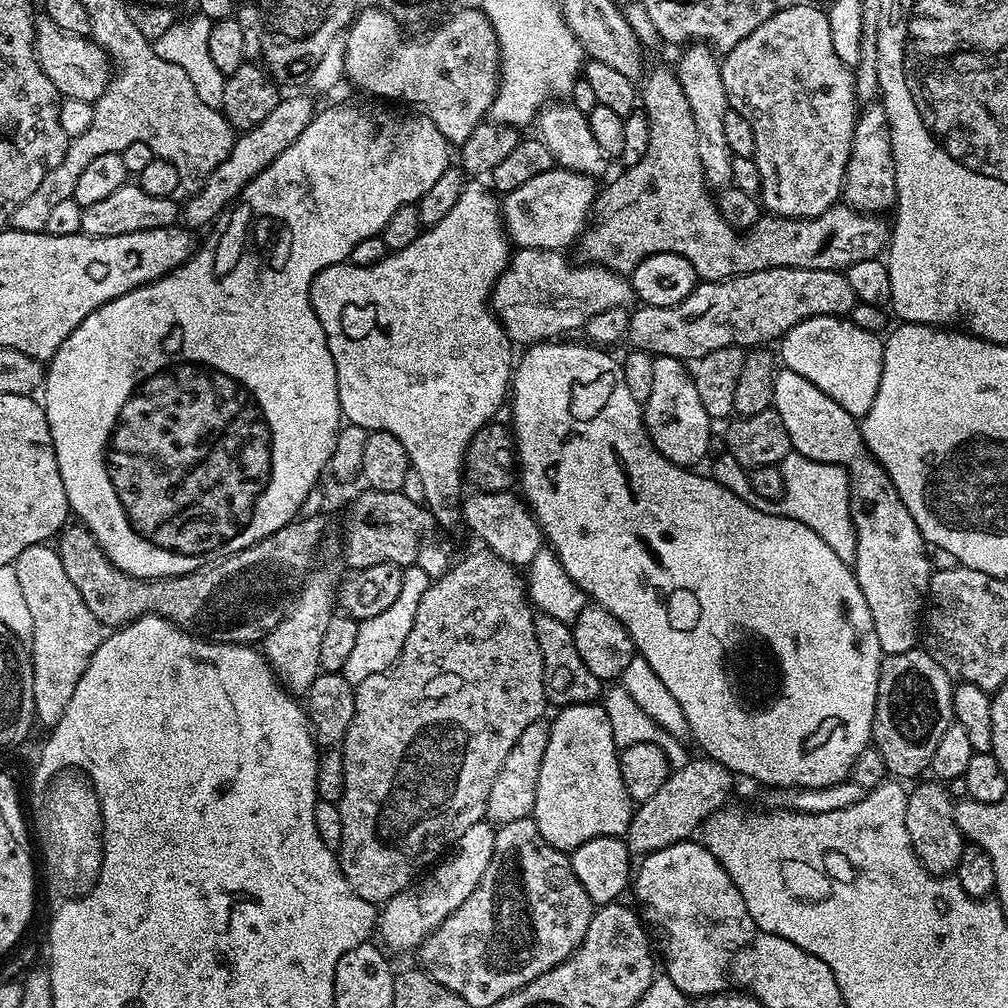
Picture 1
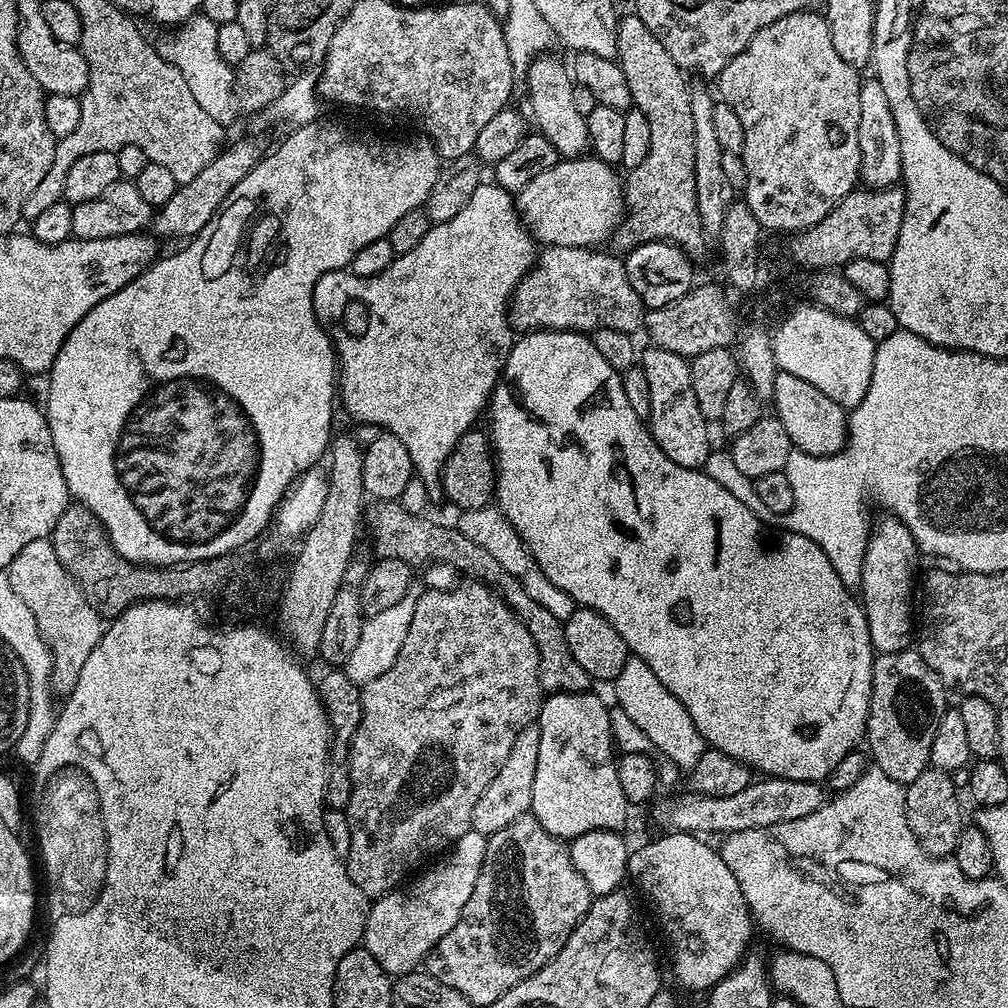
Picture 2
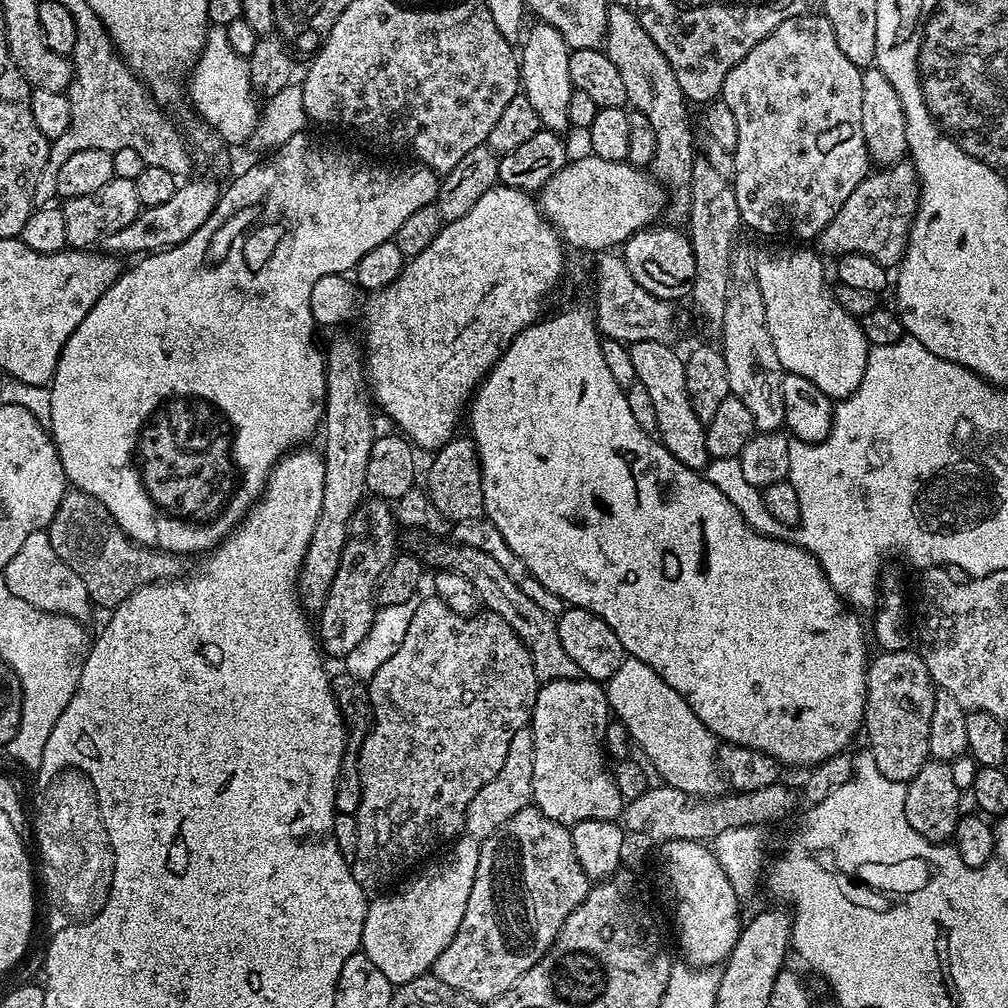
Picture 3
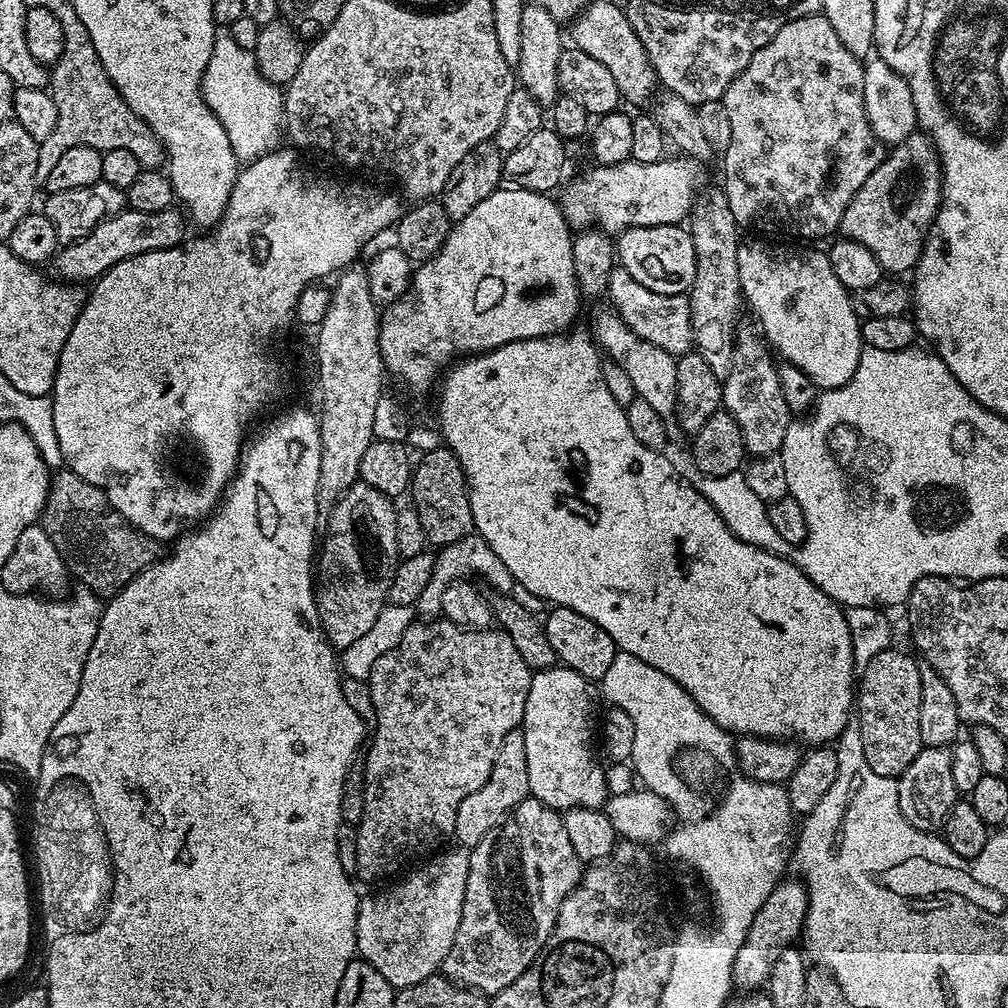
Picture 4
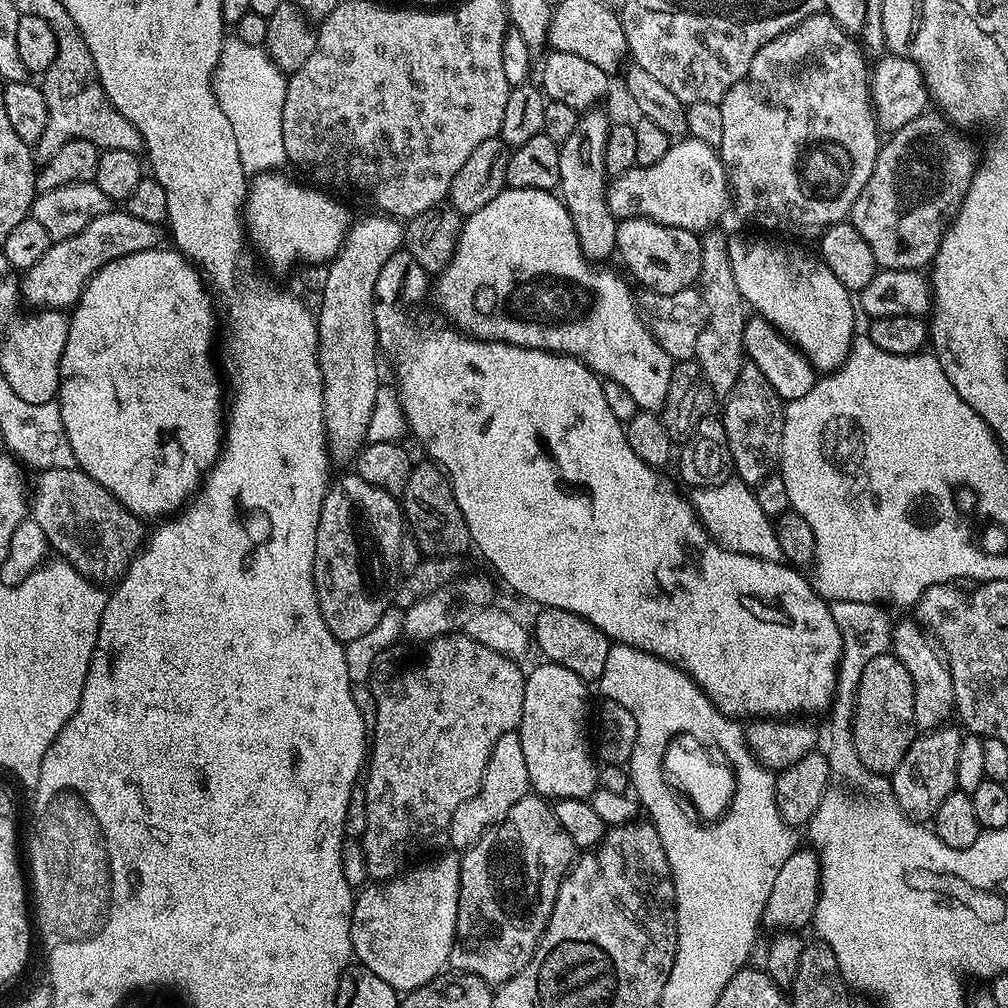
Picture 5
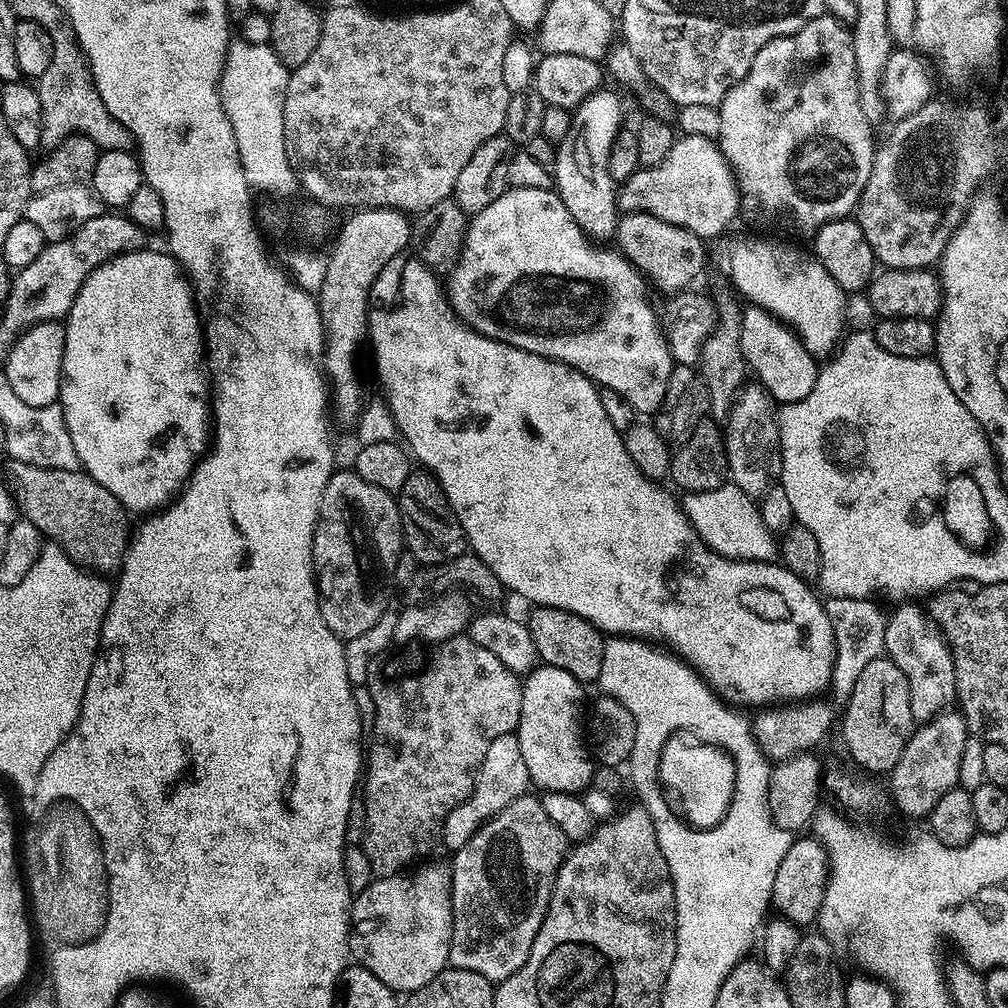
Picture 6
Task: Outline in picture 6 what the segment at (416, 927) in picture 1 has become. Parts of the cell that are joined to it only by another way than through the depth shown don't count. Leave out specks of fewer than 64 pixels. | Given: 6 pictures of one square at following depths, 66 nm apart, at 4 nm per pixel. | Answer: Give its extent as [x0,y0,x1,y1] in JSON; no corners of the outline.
[348,863,452,994]

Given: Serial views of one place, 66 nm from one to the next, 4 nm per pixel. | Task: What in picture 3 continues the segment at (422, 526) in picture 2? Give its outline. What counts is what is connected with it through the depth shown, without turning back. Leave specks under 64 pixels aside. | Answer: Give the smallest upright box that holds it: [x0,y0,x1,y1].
[422,538,582,681]

